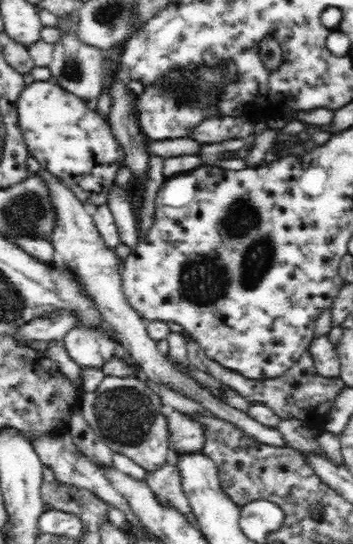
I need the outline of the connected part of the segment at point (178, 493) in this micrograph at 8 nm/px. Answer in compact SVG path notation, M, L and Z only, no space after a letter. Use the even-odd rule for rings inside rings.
M170 457L170 462L159 472L149 474L149 479L145 484L155 494L155 500L160 503L161 506L172 507L180 515L184 515L186 522L190 523L192 527L198 528L198 519L196 513L192 510L192 507L181 490L181 481L179 480L179 474L174 469L174 458Z

